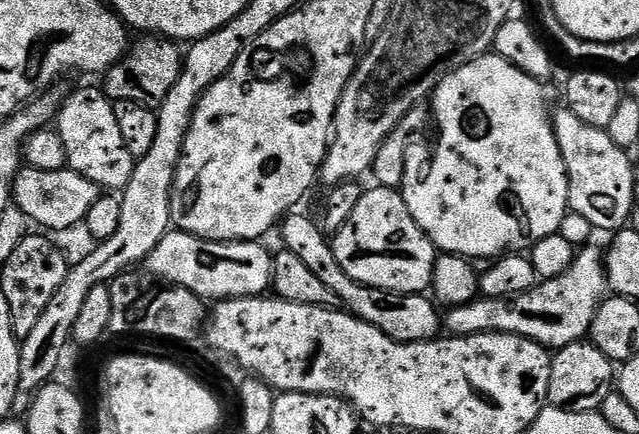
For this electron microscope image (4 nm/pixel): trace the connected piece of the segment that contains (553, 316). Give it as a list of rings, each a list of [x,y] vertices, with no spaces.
[[[595,246],[578,251],[573,264],[561,276],[540,281],[529,292],[515,298],[485,298],[450,307],[445,326],[452,335],[516,334],[548,348],[568,346],[590,335],[593,316],[608,293],[605,254]]]

